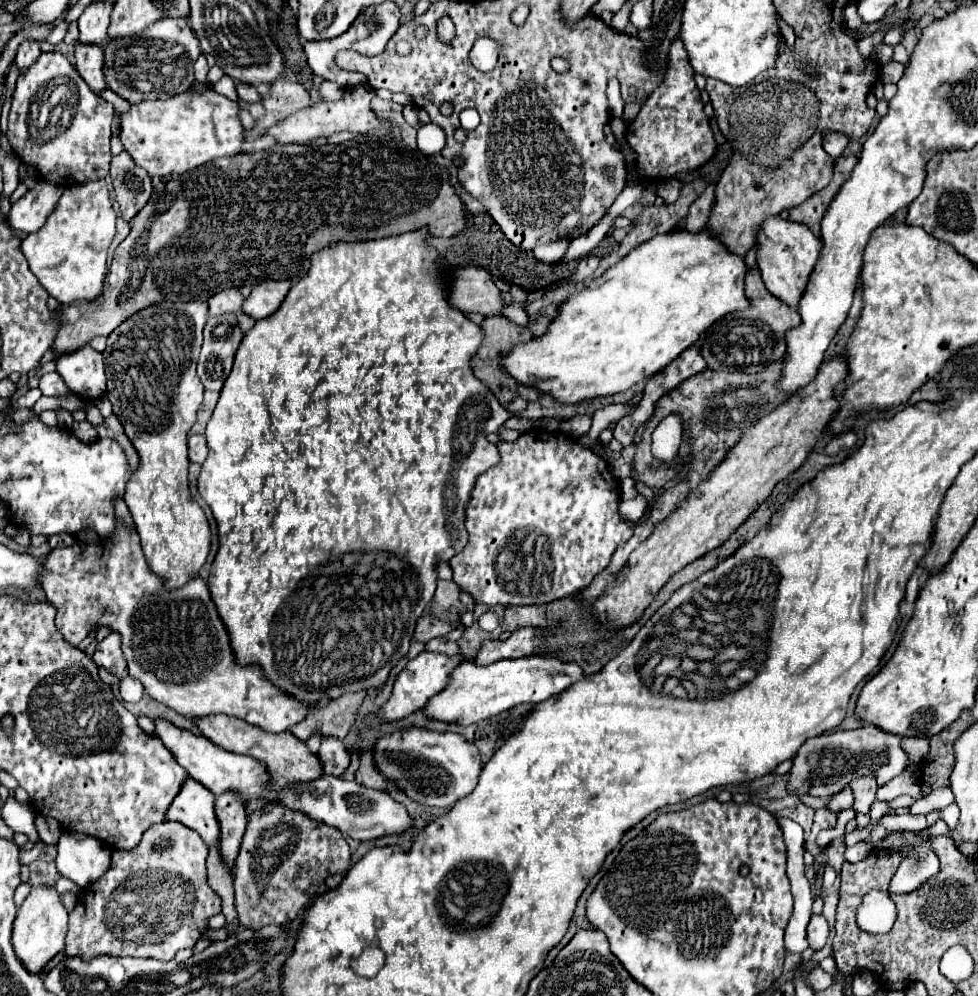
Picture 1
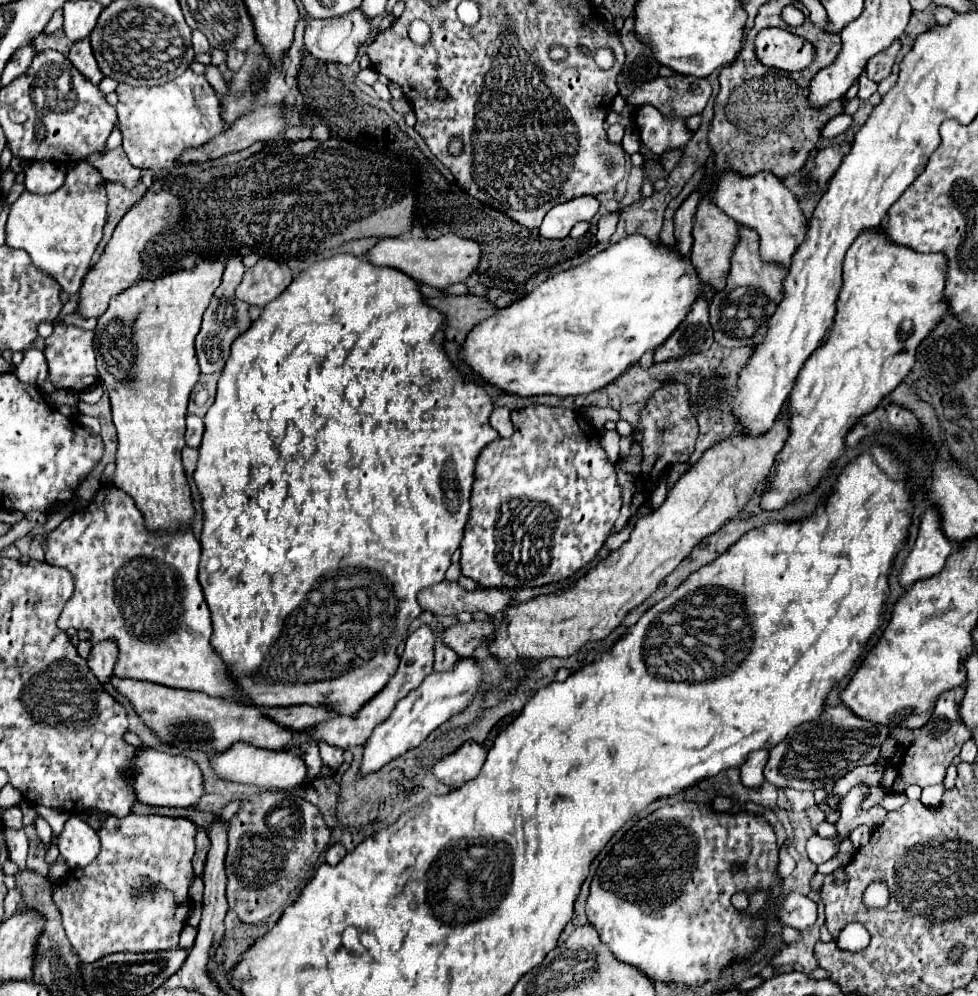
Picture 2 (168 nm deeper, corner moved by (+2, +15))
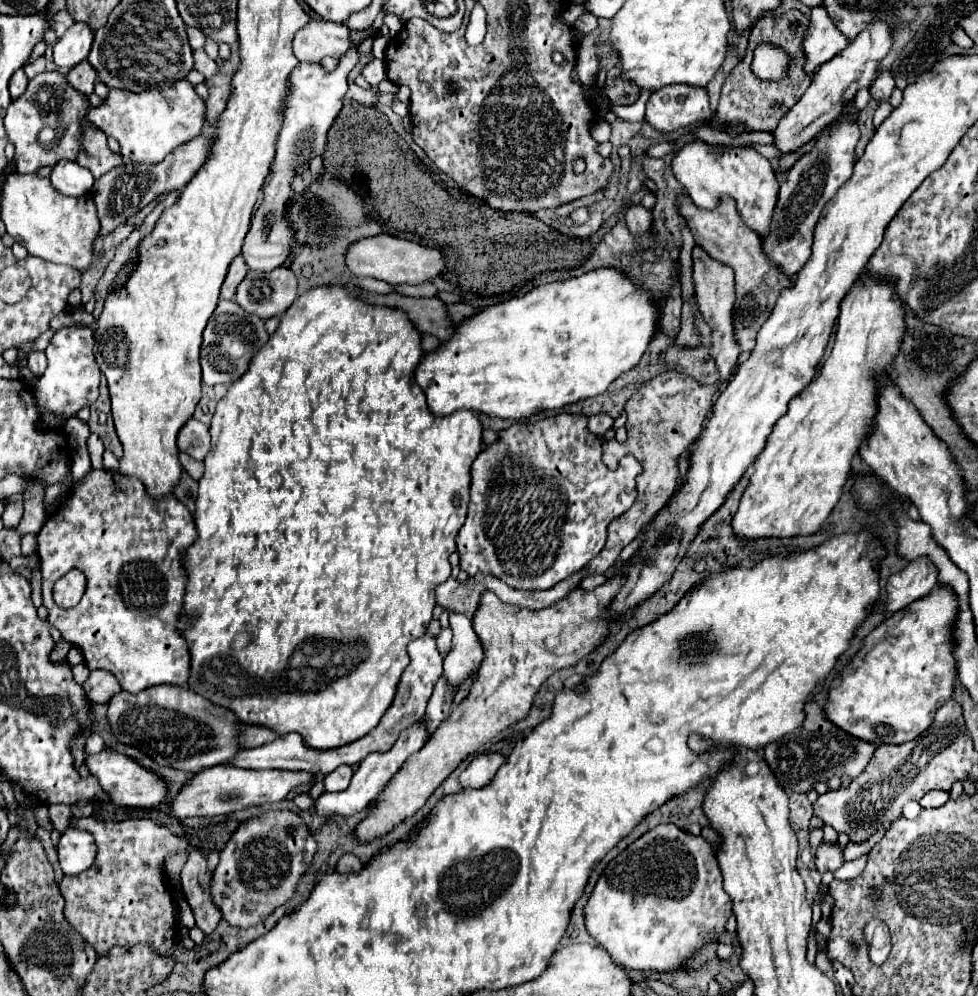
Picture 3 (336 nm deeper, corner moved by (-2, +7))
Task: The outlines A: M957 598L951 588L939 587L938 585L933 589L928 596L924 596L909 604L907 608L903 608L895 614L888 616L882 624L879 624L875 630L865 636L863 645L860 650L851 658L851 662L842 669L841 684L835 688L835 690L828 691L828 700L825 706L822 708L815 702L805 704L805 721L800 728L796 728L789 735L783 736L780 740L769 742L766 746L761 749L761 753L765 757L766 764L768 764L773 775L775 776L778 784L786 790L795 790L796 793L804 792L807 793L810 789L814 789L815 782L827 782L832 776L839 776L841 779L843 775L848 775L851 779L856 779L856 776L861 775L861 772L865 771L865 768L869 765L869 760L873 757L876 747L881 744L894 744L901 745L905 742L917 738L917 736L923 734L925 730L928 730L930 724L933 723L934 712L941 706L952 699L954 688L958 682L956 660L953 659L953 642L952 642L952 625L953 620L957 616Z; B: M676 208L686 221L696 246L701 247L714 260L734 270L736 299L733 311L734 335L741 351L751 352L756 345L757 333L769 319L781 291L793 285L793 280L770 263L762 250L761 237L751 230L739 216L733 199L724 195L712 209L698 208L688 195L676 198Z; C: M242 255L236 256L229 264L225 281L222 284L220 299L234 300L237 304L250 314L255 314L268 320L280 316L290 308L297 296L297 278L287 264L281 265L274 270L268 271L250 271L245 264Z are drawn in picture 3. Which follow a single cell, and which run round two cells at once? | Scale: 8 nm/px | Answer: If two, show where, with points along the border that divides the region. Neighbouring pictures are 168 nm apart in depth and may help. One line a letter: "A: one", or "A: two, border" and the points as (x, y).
A: two, border (823, 708), (823, 713), (832, 723), (859, 739), (869, 741), (875, 747)
B: one
C: two, border (250, 271), (240, 280), (234, 294), (234, 299)

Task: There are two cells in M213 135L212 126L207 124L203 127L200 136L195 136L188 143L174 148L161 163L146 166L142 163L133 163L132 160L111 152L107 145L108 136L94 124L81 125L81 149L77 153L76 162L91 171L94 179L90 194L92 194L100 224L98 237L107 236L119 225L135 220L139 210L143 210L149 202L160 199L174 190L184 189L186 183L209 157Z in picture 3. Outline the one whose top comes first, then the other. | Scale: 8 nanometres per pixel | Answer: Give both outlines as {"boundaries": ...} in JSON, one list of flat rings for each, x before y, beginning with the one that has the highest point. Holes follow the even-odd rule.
{"boundaries":[[[94,124,81,125,81,149,77,153,76,162,91,171,93,179,99,179,112,168,121,167,124,163,122,155,111,152,107,137]],[[207,124,203,127,200,136,195,136,188,143,174,148,161,163,146,166,125,158,121,167,112,168,99,179,94,179,90,194,92,194,100,224,98,237,107,236,119,225,135,220,139,210,143,210,149,202,160,199,174,190,184,189,186,183,209,157,213,135,212,126]]]}

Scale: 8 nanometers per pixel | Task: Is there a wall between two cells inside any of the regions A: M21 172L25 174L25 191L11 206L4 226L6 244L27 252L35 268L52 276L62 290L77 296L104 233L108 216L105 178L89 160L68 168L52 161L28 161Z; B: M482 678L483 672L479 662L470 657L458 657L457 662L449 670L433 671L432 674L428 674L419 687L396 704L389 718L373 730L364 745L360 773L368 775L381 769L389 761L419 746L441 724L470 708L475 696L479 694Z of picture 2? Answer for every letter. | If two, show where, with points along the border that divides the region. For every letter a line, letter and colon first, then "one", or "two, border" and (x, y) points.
A: two, border (67, 168), (62, 184), (51, 193), (39, 195), (25, 191)
B: one

